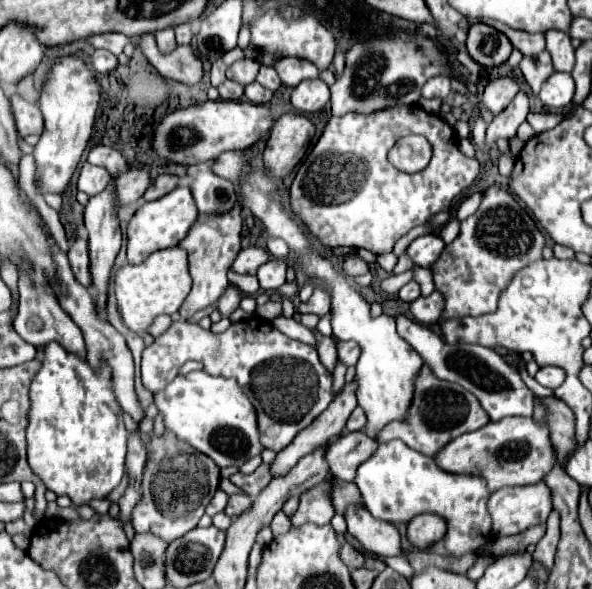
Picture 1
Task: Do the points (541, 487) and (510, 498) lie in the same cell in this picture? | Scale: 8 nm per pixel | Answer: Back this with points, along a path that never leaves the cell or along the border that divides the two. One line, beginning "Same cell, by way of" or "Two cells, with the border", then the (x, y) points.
Same cell, by way of (525, 499)

